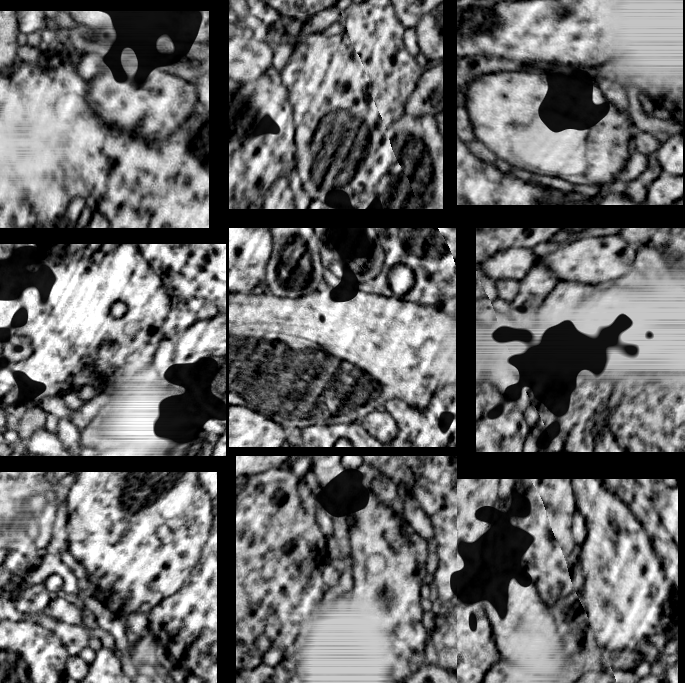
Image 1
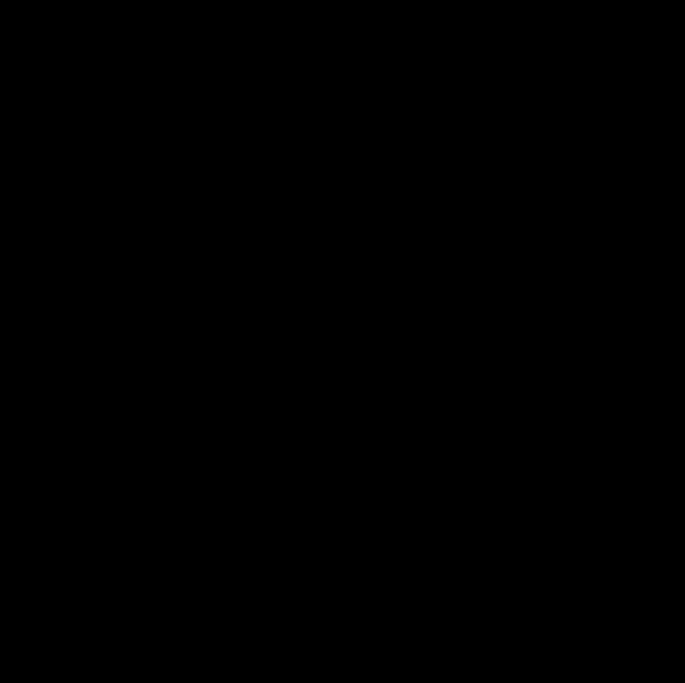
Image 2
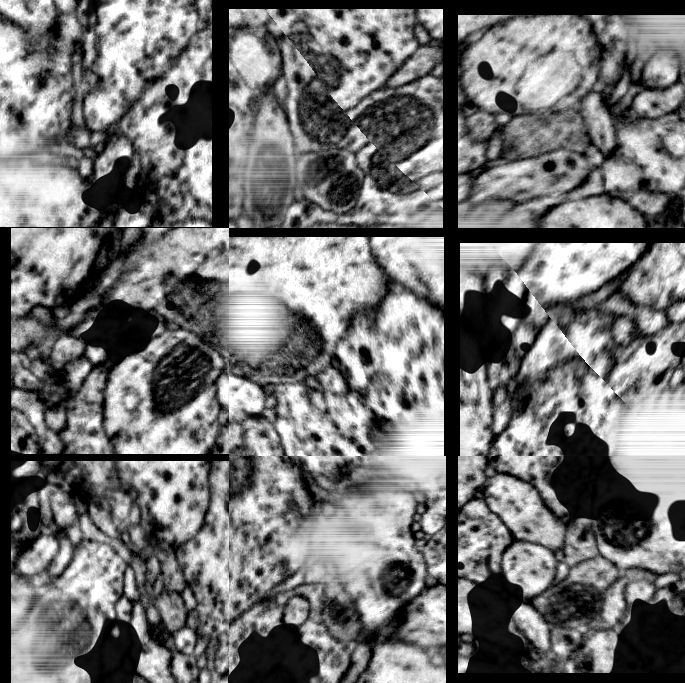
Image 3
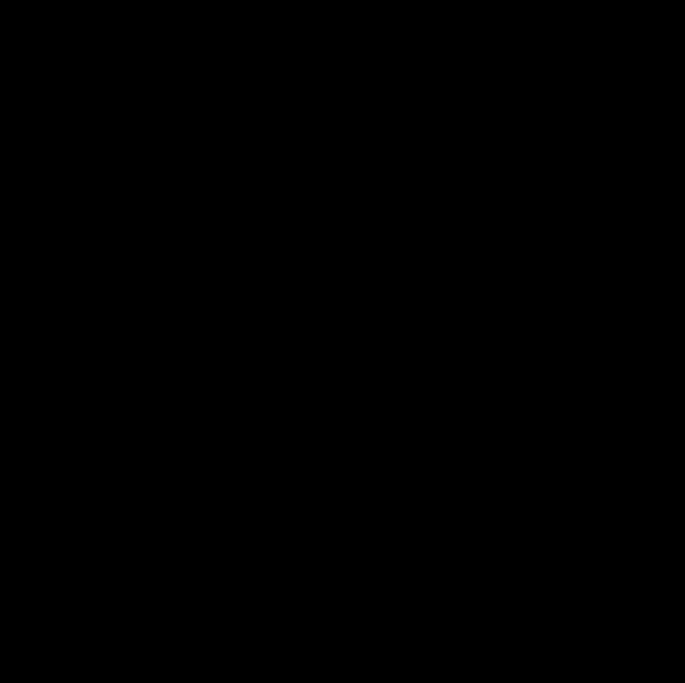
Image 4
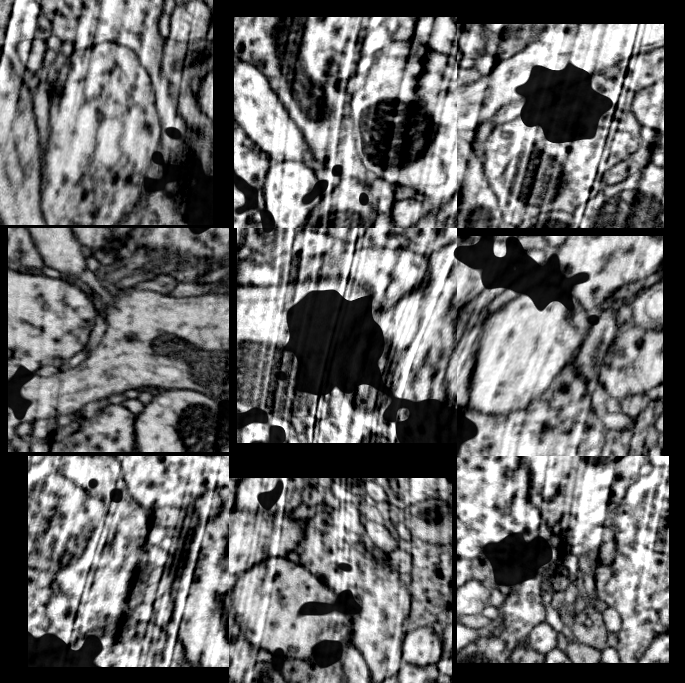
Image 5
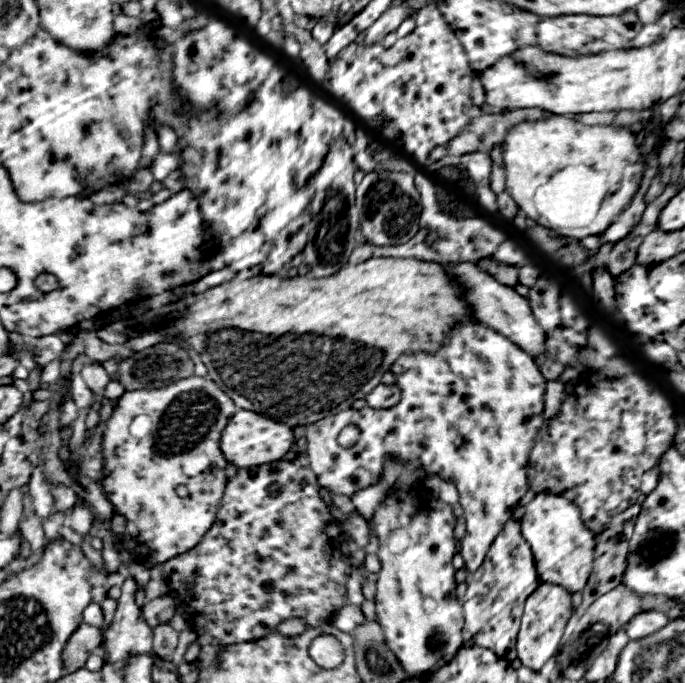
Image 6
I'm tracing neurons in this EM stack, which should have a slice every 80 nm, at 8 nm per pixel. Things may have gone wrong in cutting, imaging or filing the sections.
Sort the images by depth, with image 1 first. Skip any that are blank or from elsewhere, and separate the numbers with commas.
1, 6, 3, 5

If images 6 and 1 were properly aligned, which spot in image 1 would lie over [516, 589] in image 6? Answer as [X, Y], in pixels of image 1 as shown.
[471, 658]

